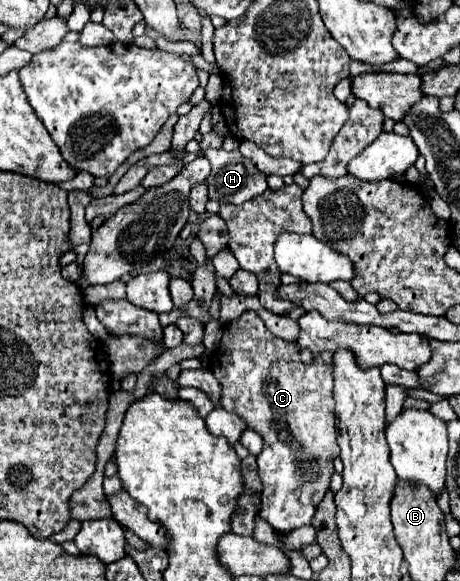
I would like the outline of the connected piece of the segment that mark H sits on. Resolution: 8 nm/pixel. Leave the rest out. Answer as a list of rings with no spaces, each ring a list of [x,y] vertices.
[[[190,140],[190,144],[186,144],[186,152],[192,152],[192,154],[202,154],[204,158],[210,160],[212,164],[212,172],[210,176],[206,178],[206,186],[208,186],[208,198],[212,200],[218,200],[222,204],[242,204],[244,200],[250,200],[254,196],[260,196],[262,192],[268,190],[268,184],[266,184],[266,174],[264,172],[258,172],[258,168],[248,160],[244,158],[238,150],[232,150],[232,152],[226,152],[226,150],[202,150],[196,140]]]

